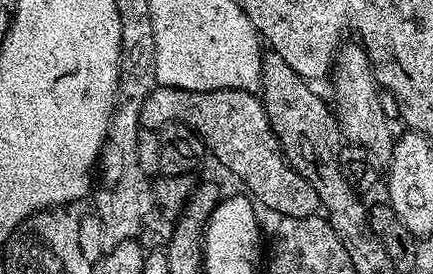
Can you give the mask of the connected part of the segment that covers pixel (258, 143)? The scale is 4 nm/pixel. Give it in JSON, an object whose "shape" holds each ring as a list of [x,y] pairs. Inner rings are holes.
{"shape":[[[156,85],[137,107],[137,121],[144,130],[160,130],[170,122],[183,122],[199,133],[208,151],[244,182],[246,193],[260,207],[284,218],[310,218],[320,209],[317,192],[288,166],[279,141],[271,131],[262,101],[250,90],[182,90]]]}

